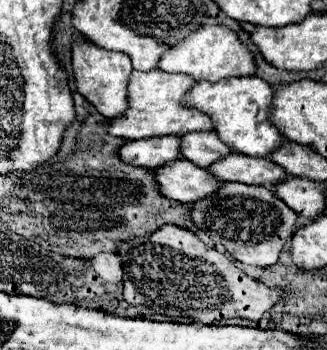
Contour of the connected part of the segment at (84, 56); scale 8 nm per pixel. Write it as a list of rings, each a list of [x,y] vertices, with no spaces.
[[[78,42],[72,46],[72,66],[78,92],[106,118],[122,116],[128,110],[128,76],[132,74],[132,62],[122,52],[110,52],[90,42]]]

